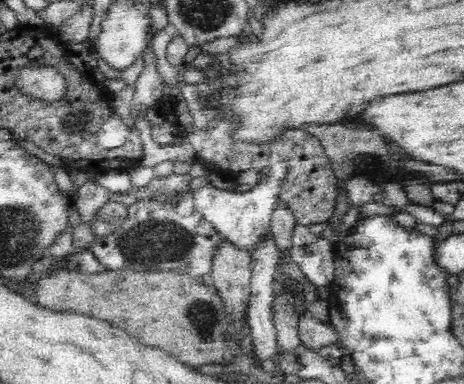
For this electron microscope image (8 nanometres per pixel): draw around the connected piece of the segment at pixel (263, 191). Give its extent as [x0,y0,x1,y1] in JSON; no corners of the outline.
[193,163,288,256]

